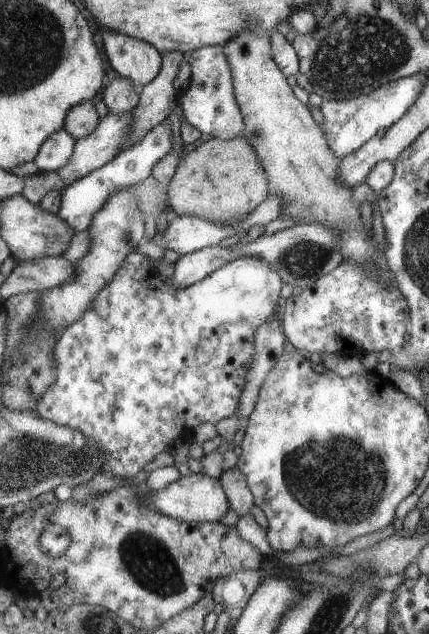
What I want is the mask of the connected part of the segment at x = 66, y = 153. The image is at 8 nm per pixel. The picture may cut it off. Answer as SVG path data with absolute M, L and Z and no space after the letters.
M66 128L53 133L41 145L35 165L42 172L57 171L64 167L72 157L77 139L66 131Z

